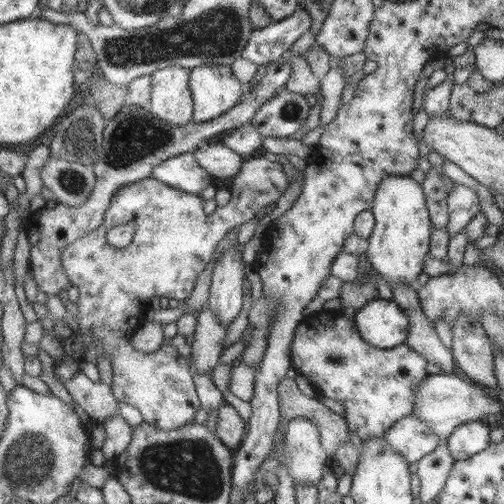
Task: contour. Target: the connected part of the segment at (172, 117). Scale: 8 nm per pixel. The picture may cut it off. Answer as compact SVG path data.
M167 66L150 74L151 96L147 110L170 126L184 126L192 122L189 69Z

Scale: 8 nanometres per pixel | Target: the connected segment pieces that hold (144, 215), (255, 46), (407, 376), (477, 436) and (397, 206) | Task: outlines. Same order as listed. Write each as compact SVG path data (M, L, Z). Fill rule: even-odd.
M246 157L239 167L239 173L231 180L235 186L235 189L230 191L231 198L211 214L203 213L200 195L184 193L150 176L137 182L123 184L113 192L102 223L95 230L73 241L63 251L63 266L72 286L78 290L76 323L79 325L79 336L82 337L85 350L92 339L95 341L97 357L105 350L111 359L109 362L113 377L110 390L115 401L134 407L141 413L143 421L161 430L173 430L192 421L200 403L194 390L192 374L188 370L187 358L181 357L175 348L163 345L156 352L135 352L130 346L134 331L142 325L144 312L161 296L174 298L179 302L189 298L197 275L205 269L213 249L227 231L253 219L255 212L261 207L275 203L289 184L279 162L270 162L263 157ZM123 224L128 227L134 225L135 230L130 230L132 239L127 246L115 248L105 240L106 232L115 225Z
M303 7L291 15L271 21L260 29L252 29L241 56L253 64L269 65L280 60L281 54L309 28L311 18Z
M326 306L299 321L293 330L288 356L290 366L297 374L308 379L318 396L343 405L343 418L349 430L355 432L362 440L371 440L381 438L396 420L410 415L413 407L412 388L419 382L424 382L428 376L427 362L403 343L393 349L379 349L362 342L354 324L354 316L346 317L336 309Z
M483 421L465 422L455 426L445 444L454 461L466 459L489 444L489 432Z
M408 175L387 176L379 182L370 209L374 216L374 226L367 238L365 252L369 264L381 276L381 280L389 285L416 285L416 278L421 274L423 262L428 257L427 245L432 231L421 186Z

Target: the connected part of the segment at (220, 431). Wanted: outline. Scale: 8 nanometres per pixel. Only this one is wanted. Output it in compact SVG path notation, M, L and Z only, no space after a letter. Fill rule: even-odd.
M222 404L217 409L216 437L234 452L241 444L245 434L245 422L229 404Z

